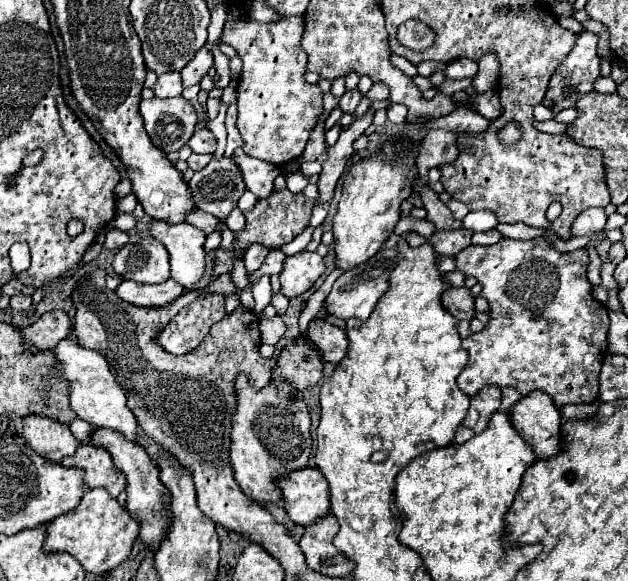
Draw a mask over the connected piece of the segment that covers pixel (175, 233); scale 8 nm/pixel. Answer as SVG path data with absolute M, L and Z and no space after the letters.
M153 221L151 235L169 249L171 279L185 289L193 289L205 277L205 233L189 223L169 225L165 221Z

